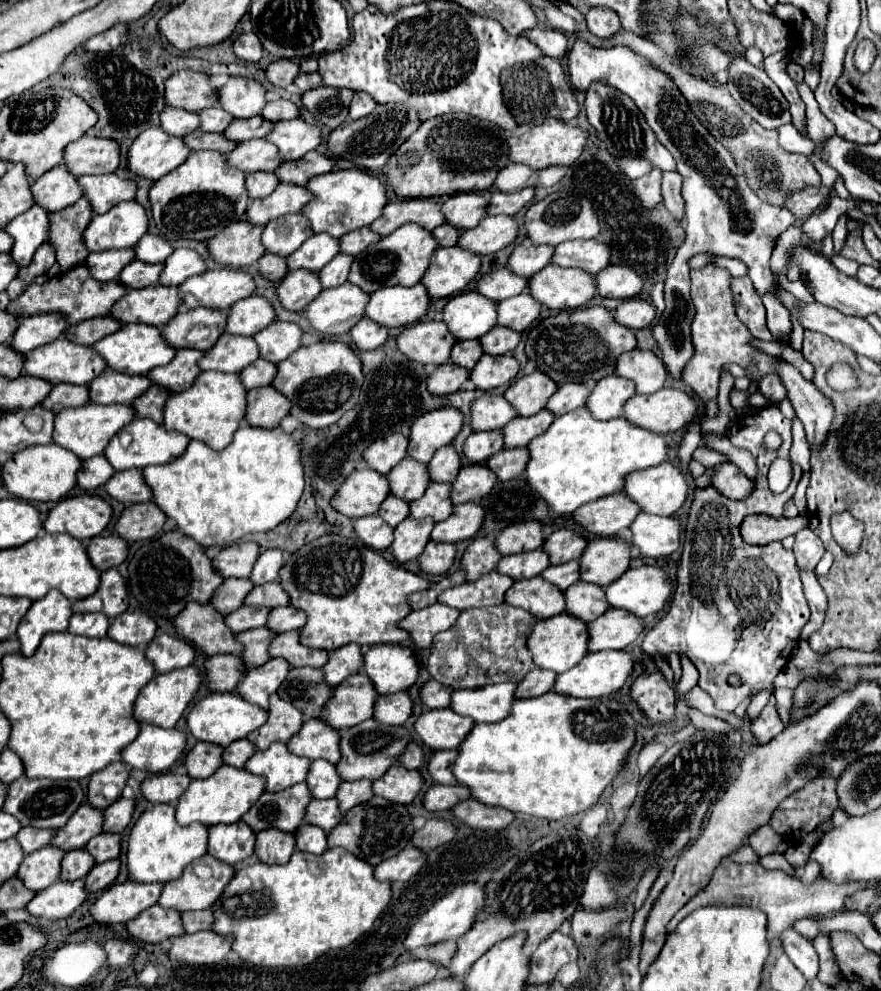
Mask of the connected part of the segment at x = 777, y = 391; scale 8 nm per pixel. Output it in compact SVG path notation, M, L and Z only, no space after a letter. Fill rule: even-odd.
M767 373L767 377L763 377L759 383L759 391L763 391L763 395L773 403L779 403L787 397L787 389L783 389L783 383L779 381L777 373Z

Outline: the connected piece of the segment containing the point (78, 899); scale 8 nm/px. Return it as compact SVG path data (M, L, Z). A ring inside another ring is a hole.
M85 879L79 881L57 881L47 889L39 891L27 905L33 917L63 919L69 917L87 899Z

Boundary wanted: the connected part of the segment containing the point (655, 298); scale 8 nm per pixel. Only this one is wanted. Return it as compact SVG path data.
M655 283L653 291L651 291L651 303L653 303L659 312L665 310L664 283Z

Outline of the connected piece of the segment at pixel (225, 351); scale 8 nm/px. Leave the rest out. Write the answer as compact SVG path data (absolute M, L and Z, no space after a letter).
M223 333L219 341L205 351L199 367L205 371L223 371L223 373L239 373L253 361L257 361L259 349L253 337L239 337Z

